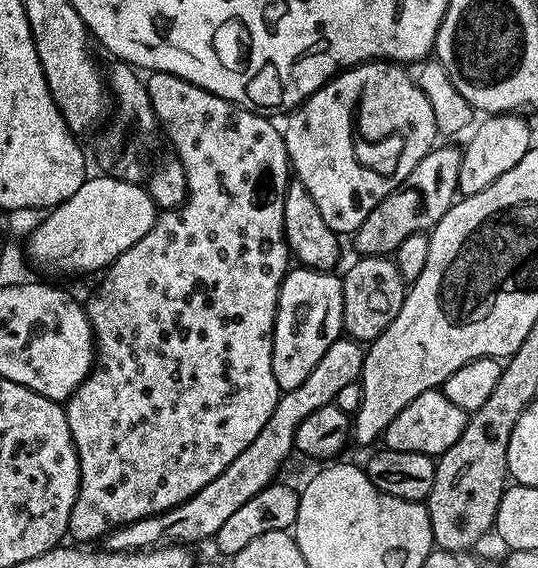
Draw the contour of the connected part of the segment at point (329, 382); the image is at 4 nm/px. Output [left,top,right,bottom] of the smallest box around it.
[104,338,366,552]

